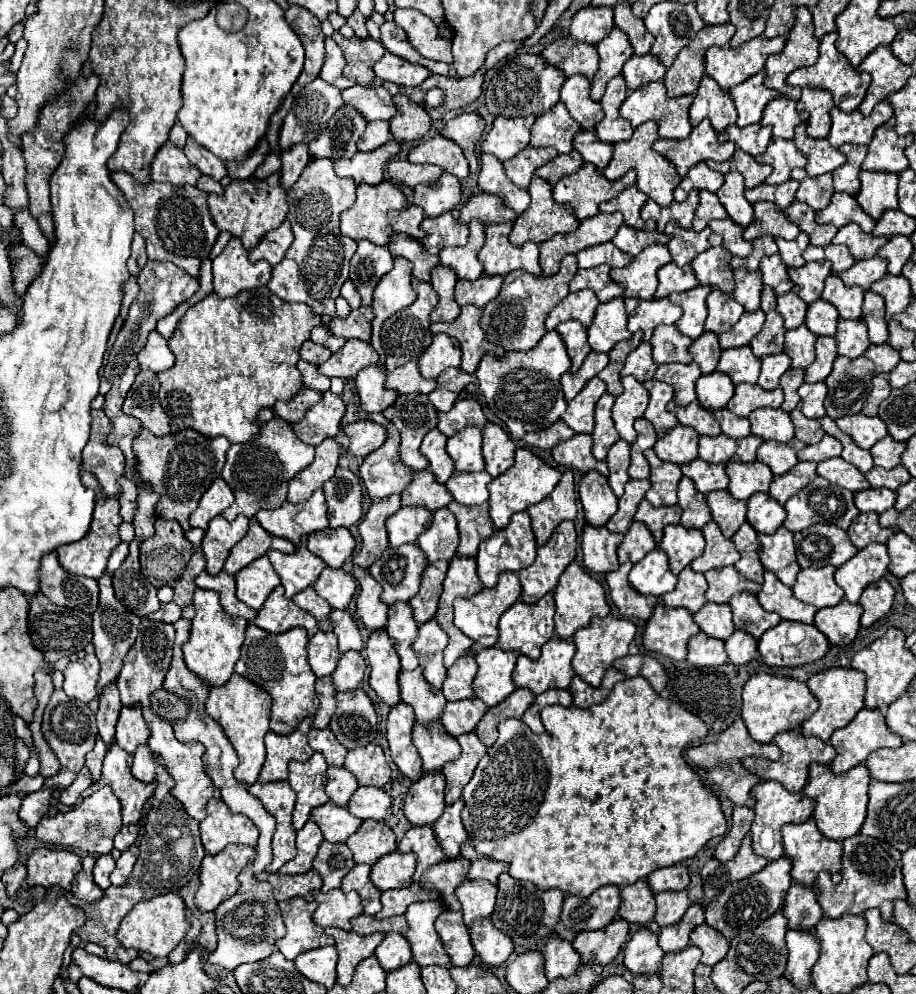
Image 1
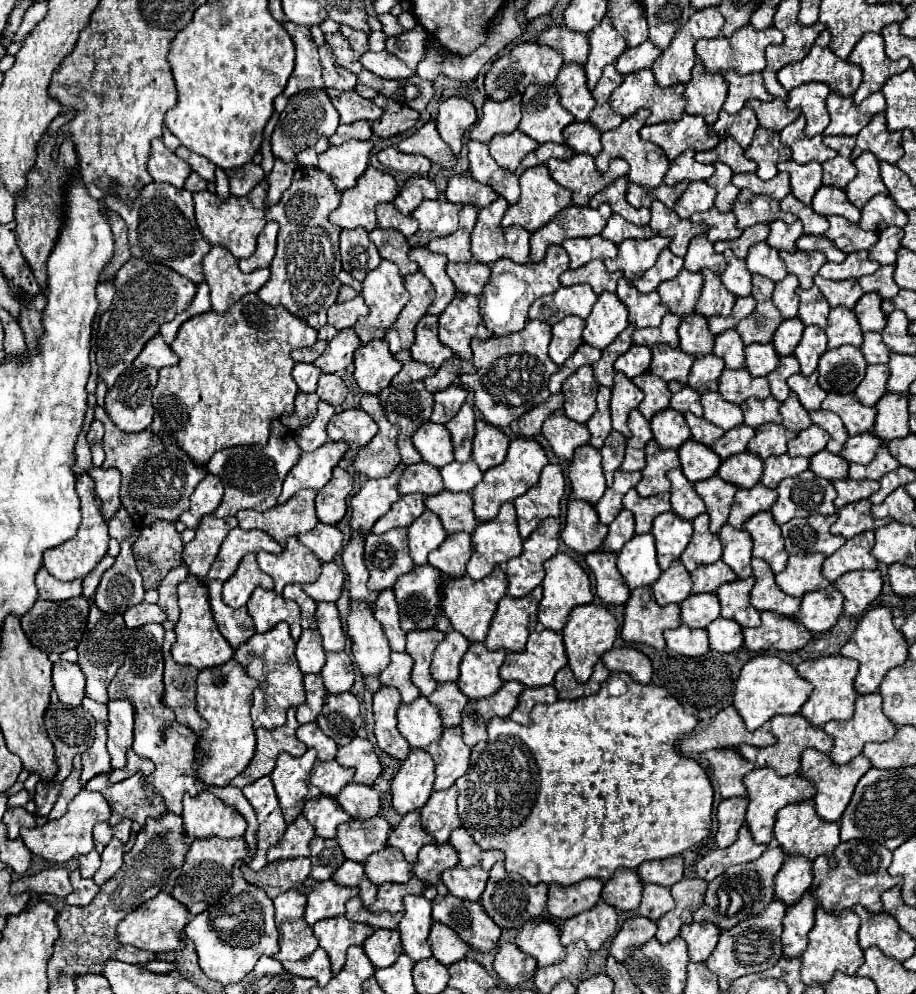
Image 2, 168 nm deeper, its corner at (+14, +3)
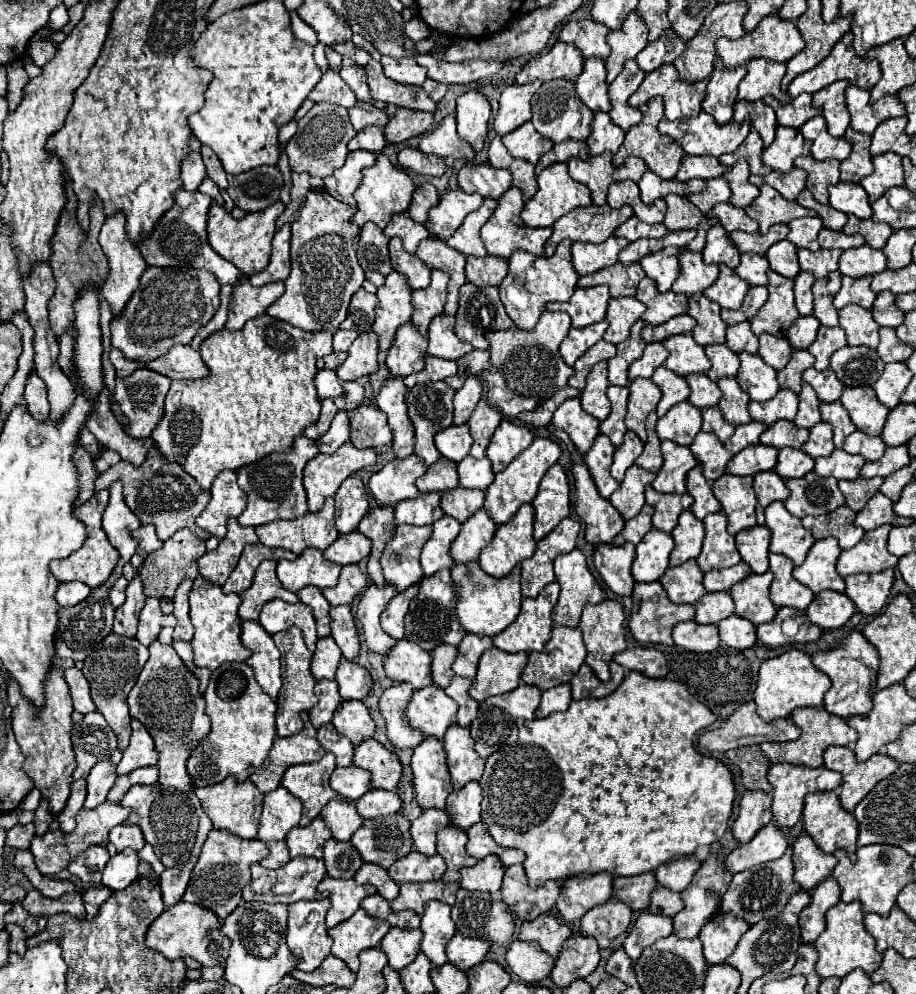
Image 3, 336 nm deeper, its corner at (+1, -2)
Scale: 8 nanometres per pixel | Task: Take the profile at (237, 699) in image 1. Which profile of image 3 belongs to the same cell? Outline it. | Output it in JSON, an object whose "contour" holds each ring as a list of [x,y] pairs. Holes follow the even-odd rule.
{"contour":[[[223,663],[213,671],[205,691],[207,709],[211,717],[211,731],[205,741],[191,751],[187,761],[187,773],[195,787],[209,787],[235,775],[239,781],[251,777],[267,759],[275,731],[275,703],[263,693],[255,675],[247,663]]]}

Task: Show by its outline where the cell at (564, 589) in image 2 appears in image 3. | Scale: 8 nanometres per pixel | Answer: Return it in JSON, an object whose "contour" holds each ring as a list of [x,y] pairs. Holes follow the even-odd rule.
{"contour":[[[579,549],[555,559],[555,575],[561,583],[561,597],[553,611],[553,623],[577,627],[585,603],[601,603],[605,593],[587,567],[587,559]]]}

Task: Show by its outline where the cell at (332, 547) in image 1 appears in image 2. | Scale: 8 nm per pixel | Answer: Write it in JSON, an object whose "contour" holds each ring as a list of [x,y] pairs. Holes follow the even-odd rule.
{"contour":[[[318,522],[314,530],[298,536],[298,542],[310,548],[318,560],[330,562],[334,560],[336,552],[342,548],[342,532],[336,526],[326,526]]]}

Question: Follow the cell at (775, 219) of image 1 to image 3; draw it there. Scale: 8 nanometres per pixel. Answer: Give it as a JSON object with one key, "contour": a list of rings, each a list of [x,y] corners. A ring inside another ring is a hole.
{"contour":[[[763,185],[761,195],[745,211],[751,219],[759,223],[761,233],[767,233],[769,227],[775,223],[789,223],[791,219],[797,219],[797,217],[817,215],[815,211],[801,207],[797,201],[783,199],[783,195],[771,185]]]}

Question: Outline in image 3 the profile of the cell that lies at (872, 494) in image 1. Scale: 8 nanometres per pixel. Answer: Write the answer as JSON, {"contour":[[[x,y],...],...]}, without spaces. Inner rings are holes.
{"contour":[[[857,477],[855,481],[839,481],[839,489],[845,495],[845,505],[857,513],[879,491],[881,483],[883,483],[881,477],[873,477],[873,479]]]}

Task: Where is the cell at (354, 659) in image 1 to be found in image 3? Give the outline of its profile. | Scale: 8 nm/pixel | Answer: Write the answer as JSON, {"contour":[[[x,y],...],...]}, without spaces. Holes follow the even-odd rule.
{"contour":[[[349,659],[339,661],[335,681],[339,683],[341,697],[347,701],[349,699],[365,699],[373,687],[371,673],[365,667],[361,667],[357,661],[349,661]]]}

